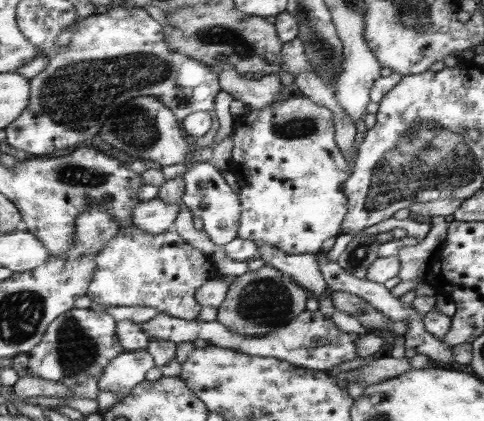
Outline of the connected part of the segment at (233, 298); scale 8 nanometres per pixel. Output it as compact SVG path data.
M263 265L254 272L249 270L229 284L227 298L218 308L216 320L229 326L232 332L262 336L276 327L283 327L295 316L306 311L307 290L273 266Z

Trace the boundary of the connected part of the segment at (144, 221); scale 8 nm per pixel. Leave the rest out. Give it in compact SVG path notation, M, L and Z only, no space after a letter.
M158 197L148 202L140 202L132 211L132 226L140 227L147 233L163 233L173 229L180 215L182 205L166 204Z

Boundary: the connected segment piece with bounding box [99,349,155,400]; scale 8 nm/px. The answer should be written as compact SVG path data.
M147 349L134 352L125 350L105 368L99 379L99 389L115 392L123 400L138 384L146 380L146 372L154 366L155 360Z

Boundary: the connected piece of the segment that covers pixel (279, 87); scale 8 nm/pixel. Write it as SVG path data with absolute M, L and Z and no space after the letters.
M225 58L219 60L218 73L222 90L229 92L236 100L242 100L250 109L262 110L283 100L283 85L278 75L245 78Z

